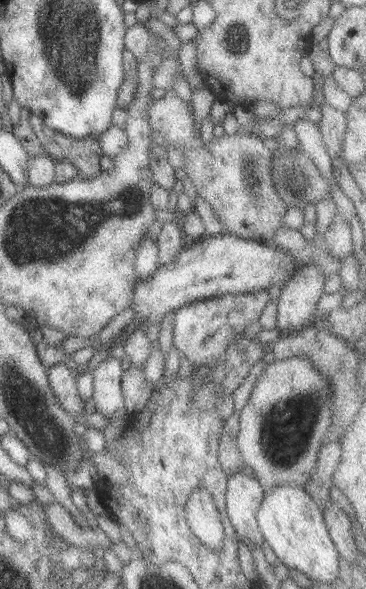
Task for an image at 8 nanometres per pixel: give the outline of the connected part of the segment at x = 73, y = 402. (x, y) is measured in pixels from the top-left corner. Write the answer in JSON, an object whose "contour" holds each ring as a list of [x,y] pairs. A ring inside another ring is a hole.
{"contour":[[[54,365],[46,368],[45,371],[56,402],[70,417],[76,420],[82,419],[84,399],[81,399],[76,391],[76,377],[71,370],[66,365]]]}

